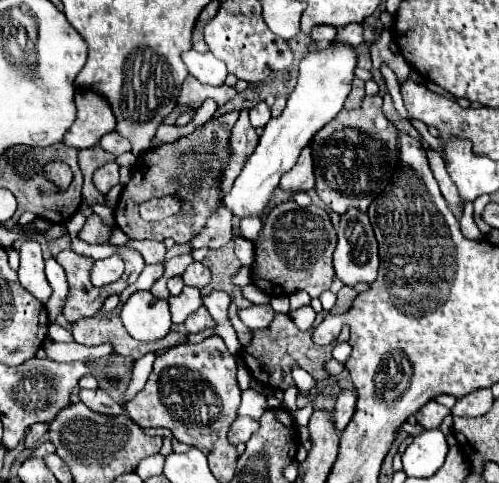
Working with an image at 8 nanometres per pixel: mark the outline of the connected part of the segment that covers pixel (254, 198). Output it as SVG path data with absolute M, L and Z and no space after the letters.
M350 46L326 48L308 54L300 62L298 84L290 94L286 108L278 118L272 118L264 126L256 150L248 158L232 190L224 196L224 204L232 212L232 216L244 220L244 218L260 218L264 214L274 190L280 184L280 178L296 164L300 152L310 144L312 136L328 122L332 122L342 110L344 100L350 92L350 84L354 80L354 68L356 68L356 54Z

